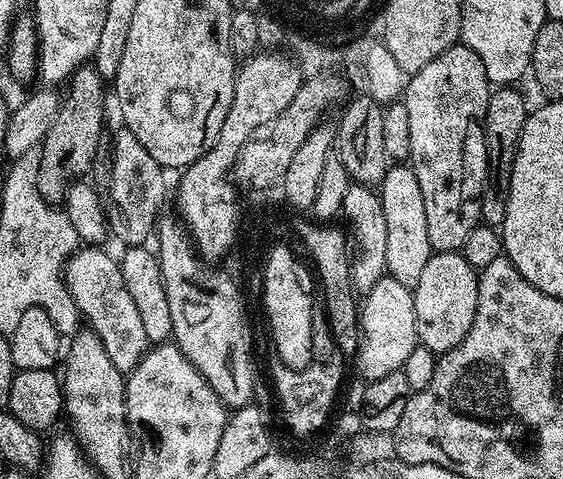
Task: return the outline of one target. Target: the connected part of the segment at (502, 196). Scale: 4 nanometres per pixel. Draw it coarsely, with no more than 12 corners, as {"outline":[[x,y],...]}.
{"outline":[[513,85],[490,90],[483,120],[489,180],[481,222],[507,217],[511,169],[527,114]]}

